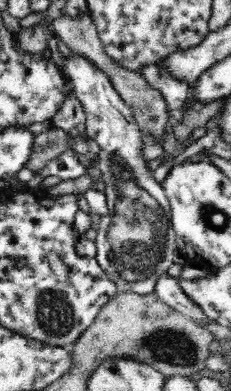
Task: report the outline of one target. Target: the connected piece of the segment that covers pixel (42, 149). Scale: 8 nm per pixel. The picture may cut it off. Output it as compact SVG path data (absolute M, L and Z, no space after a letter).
M56 126L56 129L50 129L38 133L34 139L32 155L26 161L26 168L34 171L42 169L49 161L62 155L64 151L70 149L72 135Z

